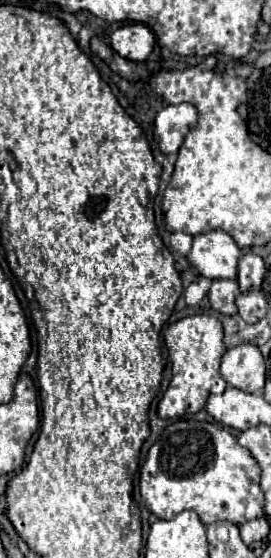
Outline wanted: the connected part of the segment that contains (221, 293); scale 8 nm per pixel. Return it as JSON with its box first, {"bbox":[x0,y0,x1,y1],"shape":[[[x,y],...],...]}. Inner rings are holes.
{"bbox":[208,280,240,316],"shape":[[[212,280],[212,286],[208,290],[208,298],[210,298],[210,304],[216,312],[232,316],[238,312],[236,304],[234,304],[234,298],[238,292],[240,292],[240,288],[238,288],[236,280]]]}

